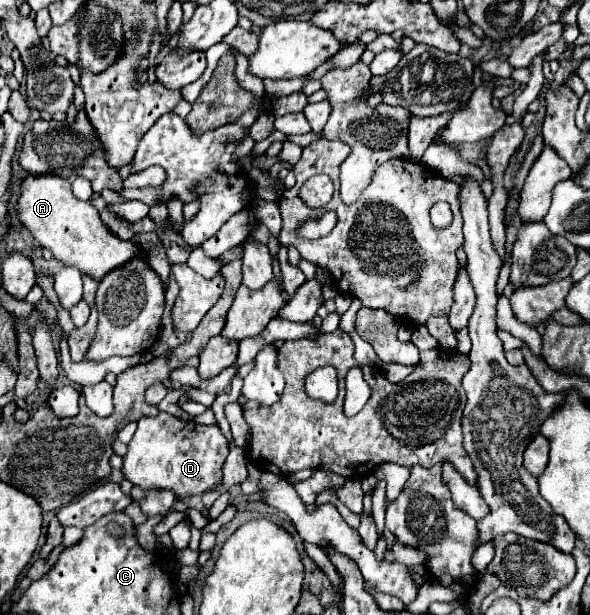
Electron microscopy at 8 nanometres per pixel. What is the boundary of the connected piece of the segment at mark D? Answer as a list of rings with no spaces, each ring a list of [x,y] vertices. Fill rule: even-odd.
[[[160,411],[156,417],[142,417],[124,455],[124,477],[142,489],[170,489],[178,497],[198,495],[222,481],[222,465],[228,457],[228,441],[218,425],[198,425]]]

